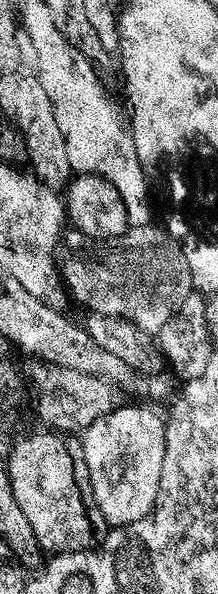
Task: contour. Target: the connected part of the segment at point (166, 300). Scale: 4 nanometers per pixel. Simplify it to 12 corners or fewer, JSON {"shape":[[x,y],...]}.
{"shape":[[159,225],[62,234],[67,293],[158,332],[193,293]]}

